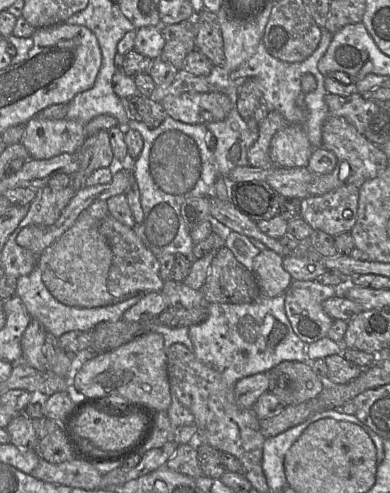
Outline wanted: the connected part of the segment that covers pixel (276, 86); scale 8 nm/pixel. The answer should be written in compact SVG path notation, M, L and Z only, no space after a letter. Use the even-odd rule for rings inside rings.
M322 28L321 41L317 49L307 59L296 63L284 62L272 56L266 50L262 39L254 55L229 74L232 81L257 78L262 85L263 100L266 102L268 111L279 111L289 123L302 126L314 148L321 147L323 144L323 124L330 115L325 102L327 90L324 76L318 69L318 63L326 53L332 37L332 33ZM305 74L312 74L317 80L316 89L307 94L301 89L301 78Z

